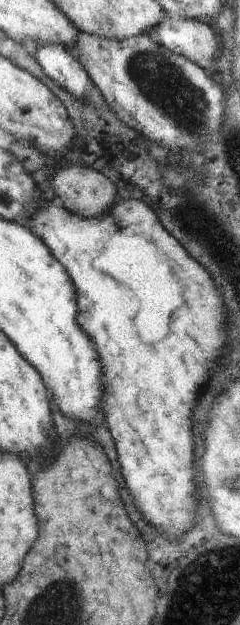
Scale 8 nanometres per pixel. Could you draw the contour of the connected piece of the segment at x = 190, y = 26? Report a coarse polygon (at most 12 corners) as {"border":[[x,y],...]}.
{"border":[[167,16],[148,37],[208,65],[222,43],[214,25]]}

